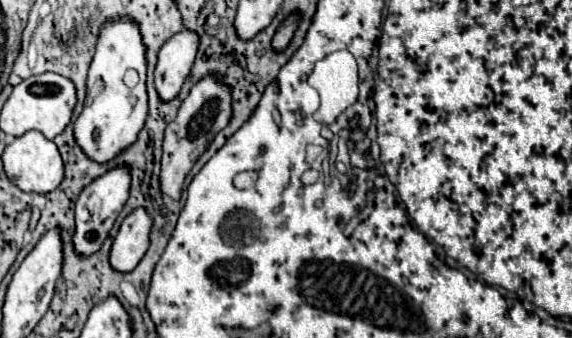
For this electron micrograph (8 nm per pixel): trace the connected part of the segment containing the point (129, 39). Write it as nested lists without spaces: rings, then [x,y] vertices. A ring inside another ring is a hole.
[[[121,17],[101,25],[95,43],[95,55],[87,75],[85,107],[79,119],[75,121],[77,145],[85,151],[87,157],[105,163],[113,159],[117,153],[121,153],[125,147],[135,143],[147,117],[145,77],[147,77],[145,45],[141,41],[141,31],[137,29],[137,23],[131,21],[129,17]],[[131,67],[137,69],[141,77],[139,85],[133,89],[129,89],[123,83],[123,73]]]

